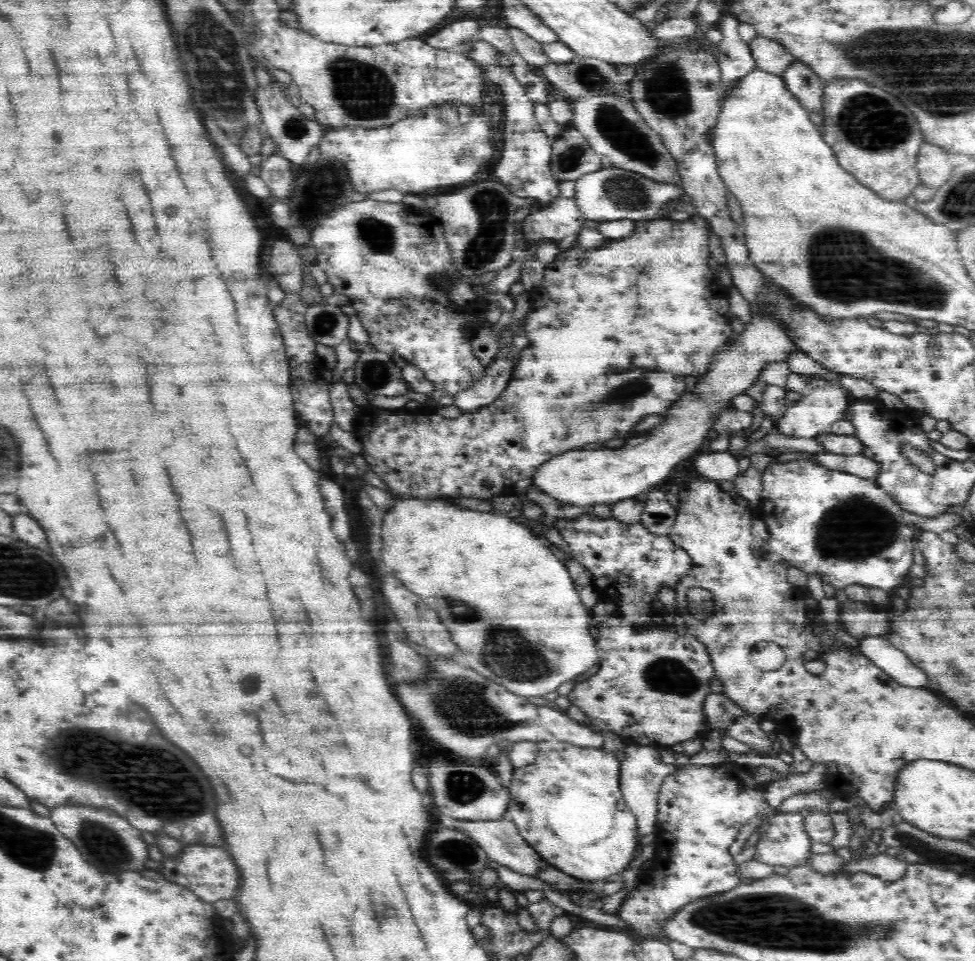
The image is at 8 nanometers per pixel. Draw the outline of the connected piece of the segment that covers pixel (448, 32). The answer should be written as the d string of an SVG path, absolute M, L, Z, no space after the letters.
M460 20L452 26L442 28L438 34L425 40L430 46L439 49L460 49L464 43L476 40L480 26L474 20Z

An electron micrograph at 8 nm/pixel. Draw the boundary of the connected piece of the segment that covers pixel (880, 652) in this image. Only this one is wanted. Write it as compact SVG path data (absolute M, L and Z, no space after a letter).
M870 638L860 642L860 651L878 668L903 686L925 686L928 676L912 663L908 656L895 648L889 640Z

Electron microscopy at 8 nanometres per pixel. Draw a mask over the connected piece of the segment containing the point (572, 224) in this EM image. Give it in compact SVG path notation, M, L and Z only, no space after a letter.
M560 198L552 207L530 209L520 225L521 234L531 243L541 238L560 241L565 236L577 233L585 220L575 200Z

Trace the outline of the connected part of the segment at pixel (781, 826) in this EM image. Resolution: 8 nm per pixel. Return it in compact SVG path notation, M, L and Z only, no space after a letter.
M778 814L751 843L756 850L753 858L766 864L790 868L808 862L811 856L811 839L803 827L800 814Z

